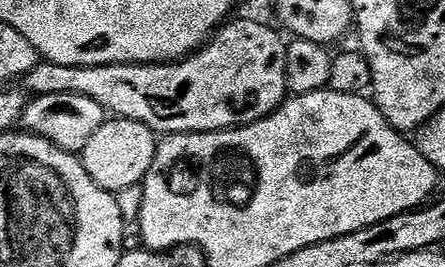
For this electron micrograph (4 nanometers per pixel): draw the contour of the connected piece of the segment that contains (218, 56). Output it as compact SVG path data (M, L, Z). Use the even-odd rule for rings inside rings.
M234 21L223 24L201 49L180 61L156 65L53 65L43 60L24 78L27 94L46 96L75 93L99 102L107 114L124 121L144 123L158 135L171 133L218 133L239 125L250 125L276 112L287 100L286 50L283 34L258 21Z

